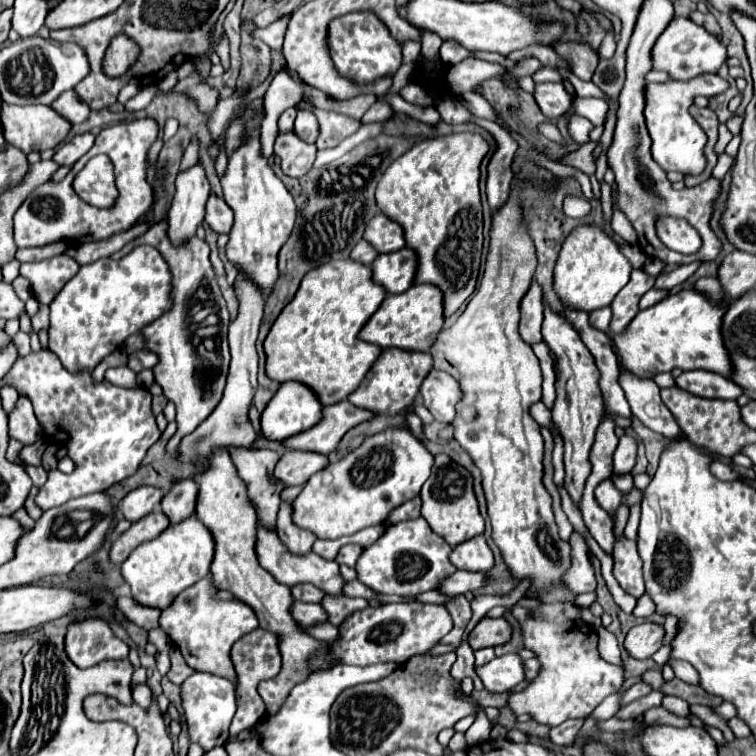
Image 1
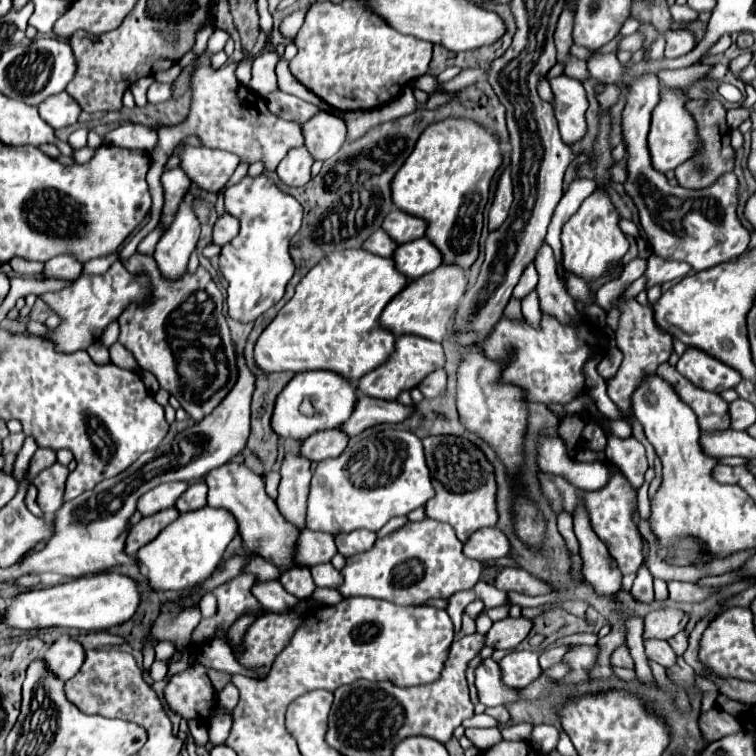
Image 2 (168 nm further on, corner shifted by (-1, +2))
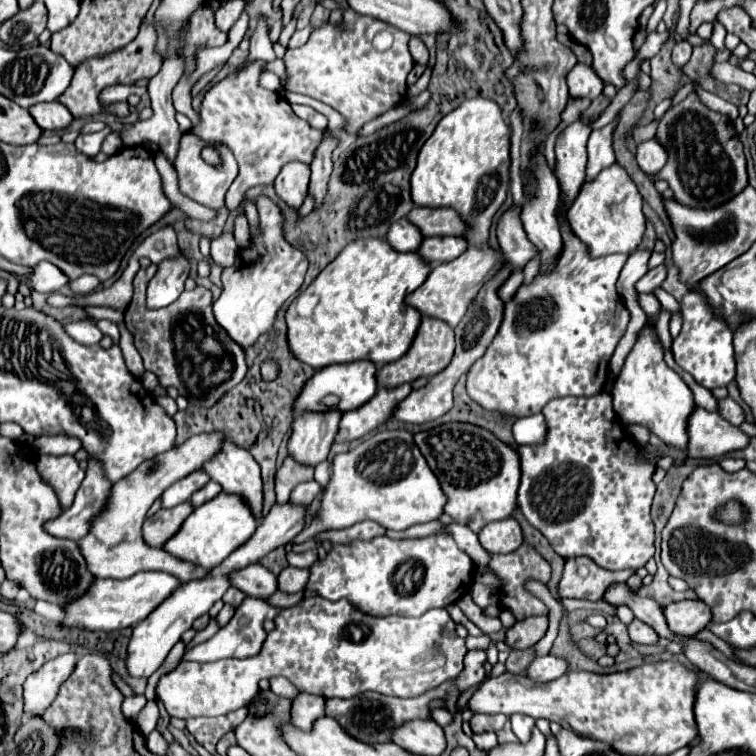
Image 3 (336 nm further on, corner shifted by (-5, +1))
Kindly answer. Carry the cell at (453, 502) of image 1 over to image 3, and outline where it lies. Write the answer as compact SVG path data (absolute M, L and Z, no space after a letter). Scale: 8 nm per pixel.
M449 422L417 432L413 438L433 474L441 480L441 488L449 498L445 512L455 522L465 524L477 534L485 524L505 520L513 514L521 470L519 456L509 444L501 442L493 432L481 426L461 422Z

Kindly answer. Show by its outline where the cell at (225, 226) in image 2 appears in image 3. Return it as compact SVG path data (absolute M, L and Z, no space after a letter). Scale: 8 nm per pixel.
M221 234L219 238L215 238L211 242L211 258L221 268L233 266L235 258L237 258L237 252L239 252L239 248L235 244L233 234Z

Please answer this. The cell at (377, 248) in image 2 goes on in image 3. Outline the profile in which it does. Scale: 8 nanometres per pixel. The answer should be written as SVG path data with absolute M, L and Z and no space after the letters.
M401 218L399 222L395 222L395 226L391 226L387 240L399 252L413 252L421 246L423 234L413 222L409 222L407 218Z

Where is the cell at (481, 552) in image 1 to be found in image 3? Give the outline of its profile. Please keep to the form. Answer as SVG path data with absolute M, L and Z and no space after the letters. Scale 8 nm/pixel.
M505 518L487 524L479 532L479 542L491 554L509 554L523 544L523 532L515 518Z

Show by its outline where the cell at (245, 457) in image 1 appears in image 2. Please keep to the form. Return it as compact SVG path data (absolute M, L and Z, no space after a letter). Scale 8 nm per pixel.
M269 471L265 477L265 487L267 487L267 495L269 495L272 499L276 499L278 497L278 487L279 482L281 481L281 475L277 473L277 471Z

